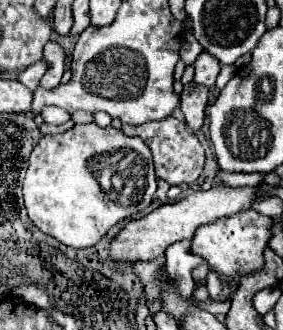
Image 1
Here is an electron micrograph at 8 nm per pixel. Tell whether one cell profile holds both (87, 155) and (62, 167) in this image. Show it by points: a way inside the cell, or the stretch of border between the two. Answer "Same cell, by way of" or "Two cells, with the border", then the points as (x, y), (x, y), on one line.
Same cell, by way of (75, 161)

